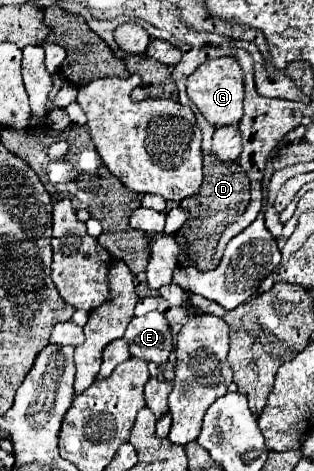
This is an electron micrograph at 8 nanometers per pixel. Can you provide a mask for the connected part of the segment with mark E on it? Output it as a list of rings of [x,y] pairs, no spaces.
[[[159,311],[135,317],[125,331],[125,339],[129,341],[133,357],[153,361],[157,365],[167,363],[167,357],[173,351],[173,333],[169,321]]]

